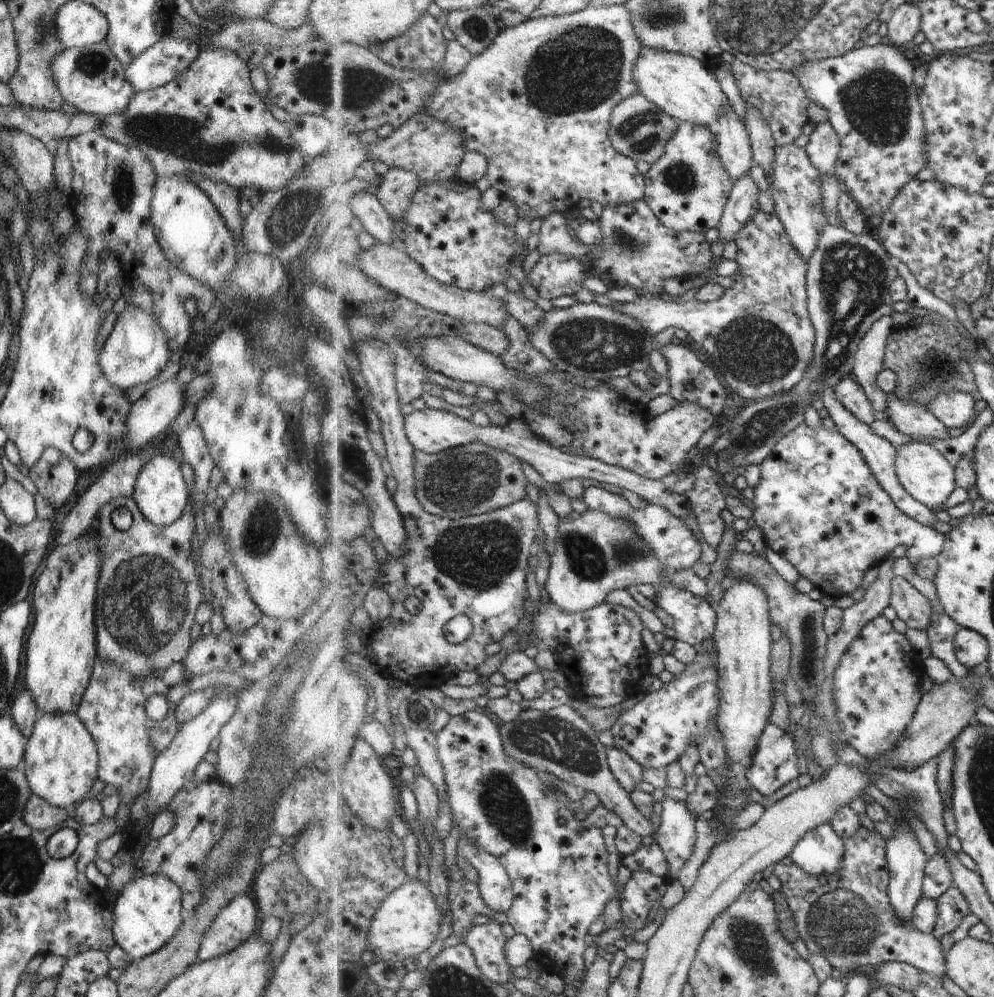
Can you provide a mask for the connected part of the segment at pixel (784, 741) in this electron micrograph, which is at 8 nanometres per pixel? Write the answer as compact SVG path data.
M773 726L759 736L751 770L747 774L751 786L763 797L799 778L797 748L789 734Z

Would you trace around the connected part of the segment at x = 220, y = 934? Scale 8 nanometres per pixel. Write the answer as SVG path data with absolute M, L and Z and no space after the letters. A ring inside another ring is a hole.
M246 893L231 898L205 928L196 960L210 960L234 950L254 932L257 911Z

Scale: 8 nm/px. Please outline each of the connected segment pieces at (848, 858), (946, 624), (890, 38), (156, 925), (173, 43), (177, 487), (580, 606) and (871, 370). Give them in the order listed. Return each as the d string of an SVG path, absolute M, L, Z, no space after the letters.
M859 828L855 836L845 842L845 860L839 874L811 876L797 864L773 867L772 875L782 883L787 908L792 913L798 935L812 954L825 956L831 966L842 975L855 966L878 966L891 961L908 963L939 980L947 975L946 957L941 942L934 934L923 934L909 920L897 918L887 890L890 870L886 840L867 828Z
M933 610L931 627L927 628L927 636L931 642L931 657L943 660L949 670L953 672L953 677L957 680L965 680L968 670L956 658L954 652L954 636L958 631L958 626L944 610L936 612Z
M903 3L886 22L888 34L885 41L897 46L897 48L905 48L904 46L911 44L913 38L919 34L922 21L923 14L915 4Z
M163 874L143 875L132 878L124 885L123 890L111 907L113 941L130 960L139 960L156 952L171 940L179 929L184 918L181 907L181 890L175 882Z
M167 34L161 36L158 42L149 46L141 54L137 54L127 66L125 66L125 78L128 79L131 88L138 91L153 90L160 85L171 82L173 78L181 74L185 68L189 68L192 60L199 56L202 46L193 40L184 40L181 38L172 38Z
M156 454L141 466L135 478L131 497L143 517L154 526L166 526L179 518L188 505L188 491L181 475L180 465L163 454Z
M587 509L584 513L573 512L567 518L560 518L559 532L555 538L555 552L550 558L550 572L546 584L546 591L550 596L550 601L555 602L555 606L559 606L565 614L577 614L577 612L585 612L591 610L595 606L599 606L608 601L607 596L617 589L627 589L629 586L639 586L639 584L649 584L659 587L667 586L669 582L673 582L677 588L689 590L695 596L706 598L709 600L711 596L711 588L709 588L708 580L700 578L693 570L671 570L659 562L659 558L653 554L650 544L647 544L635 530L635 526L627 520L621 518L613 518L605 512L599 510Z
M885 316L882 321L875 322L873 328L863 336L859 349L855 352L853 377L865 388L867 396L880 416L879 419L888 419L888 395L877 384L877 376L885 369L883 365L885 350L889 336L893 334L895 328L897 327L893 325L893 318Z

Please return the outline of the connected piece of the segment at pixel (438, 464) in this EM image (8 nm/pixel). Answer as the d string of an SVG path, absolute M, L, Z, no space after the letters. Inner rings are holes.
M471 442L439 454L416 450L414 458L415 490L419 503L437 517L461 520L503 509L528 498L529 480L521 468L522 460L481 442Z

